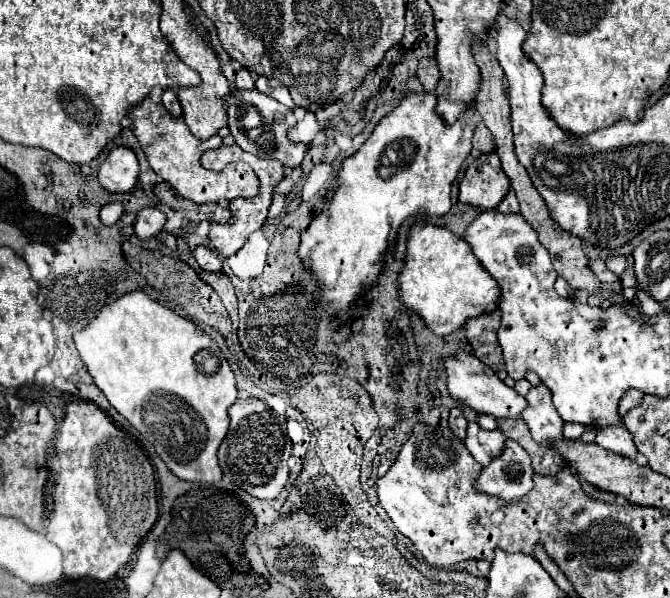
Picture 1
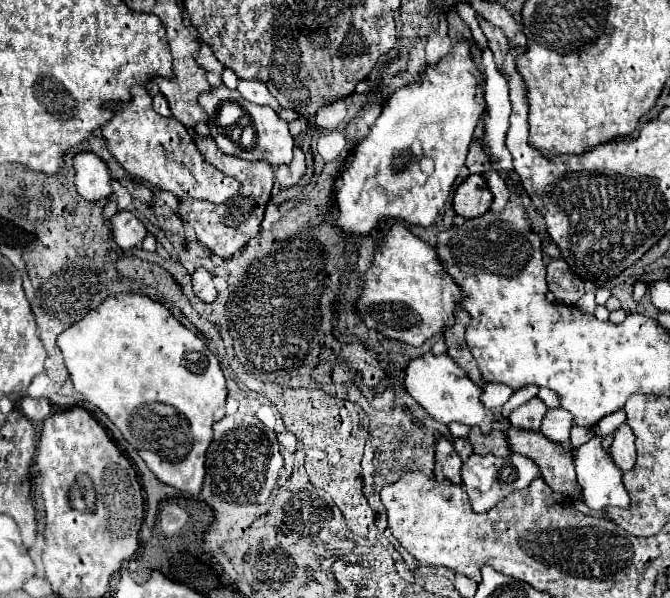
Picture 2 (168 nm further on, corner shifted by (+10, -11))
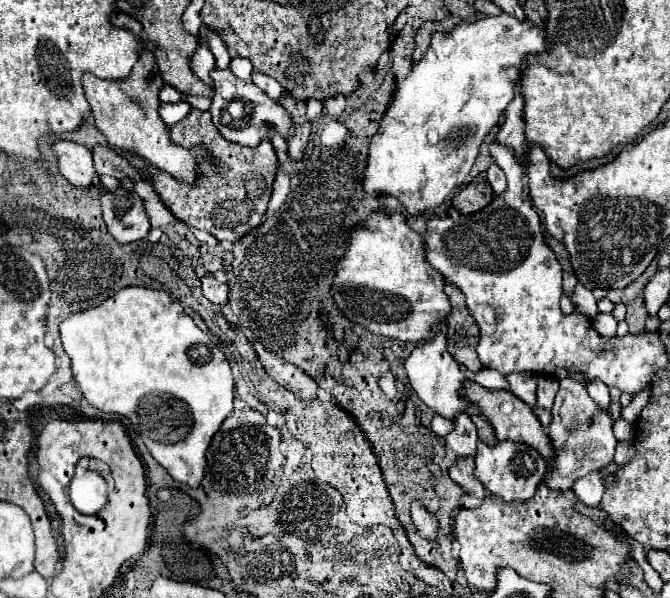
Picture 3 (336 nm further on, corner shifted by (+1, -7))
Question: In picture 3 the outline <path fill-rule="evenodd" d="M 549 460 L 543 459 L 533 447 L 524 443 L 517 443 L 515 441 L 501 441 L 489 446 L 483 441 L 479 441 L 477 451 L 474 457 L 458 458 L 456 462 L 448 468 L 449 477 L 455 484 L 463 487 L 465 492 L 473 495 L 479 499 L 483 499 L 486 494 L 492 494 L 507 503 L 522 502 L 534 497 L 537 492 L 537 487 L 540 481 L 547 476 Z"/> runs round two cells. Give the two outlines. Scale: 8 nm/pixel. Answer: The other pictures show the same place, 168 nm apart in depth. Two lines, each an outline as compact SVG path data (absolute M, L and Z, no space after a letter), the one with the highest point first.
M480 440L474 460L474 477L488 494L507 503L527 501L534 497L540 481L544 480L549 470L549 460L543 459L533 447L515 441L501 441L489 446Z
M469 456L467 458L458 458L456 462L448 468L448 473L452 481L463 487L466 493L483 499L487 492L479 480L474 477L474 469L474 457Z

